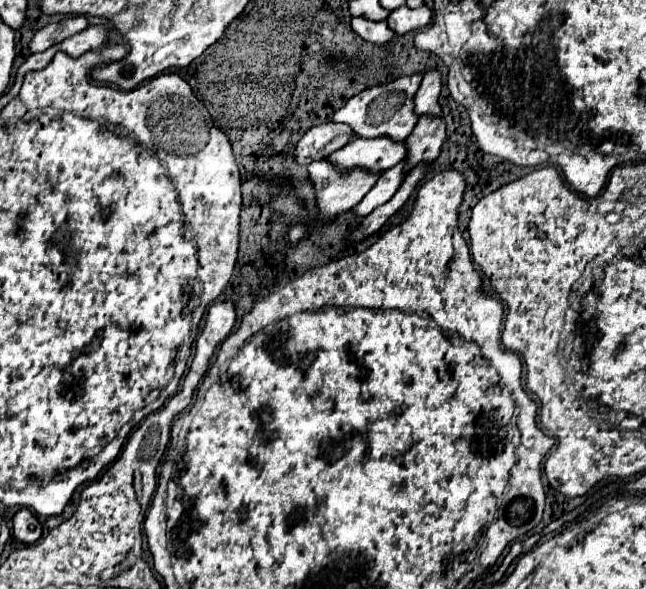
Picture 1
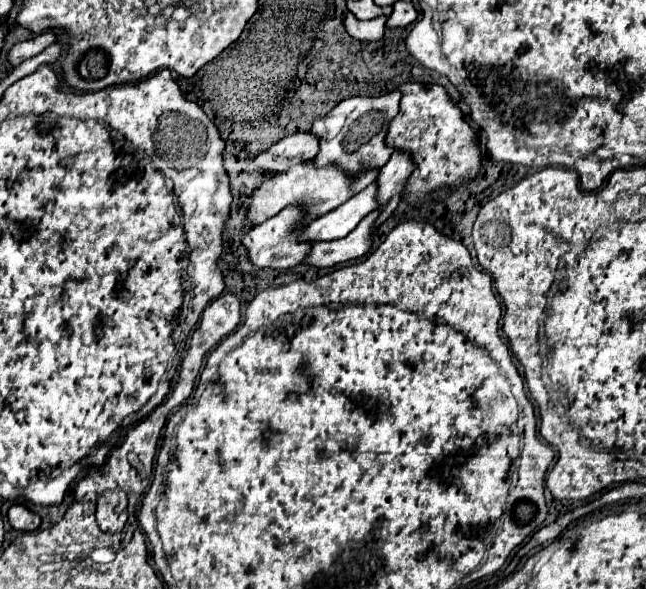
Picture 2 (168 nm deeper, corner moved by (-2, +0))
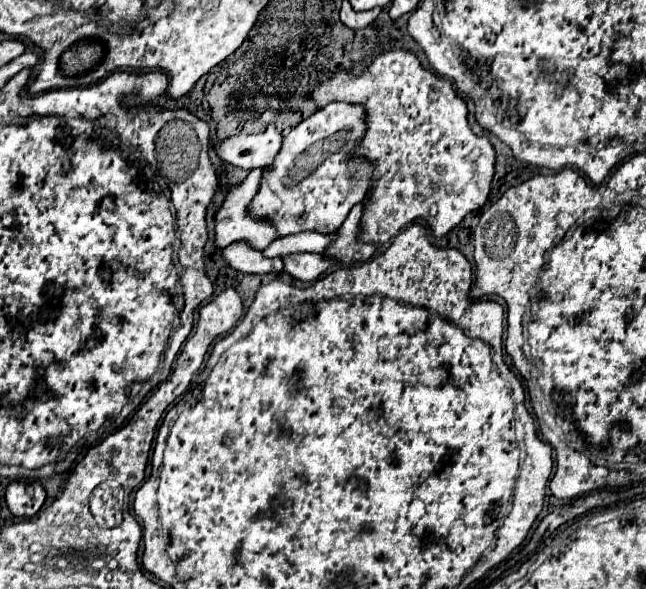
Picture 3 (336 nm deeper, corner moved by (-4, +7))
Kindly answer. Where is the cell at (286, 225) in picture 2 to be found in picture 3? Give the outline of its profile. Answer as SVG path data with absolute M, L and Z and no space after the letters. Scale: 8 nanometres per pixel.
M233 242L231 246L223 248L223 258L227 264L245 274L267 274L267 272L281 272L283 260L281 258L267 258L261 250L249 246L247 242Z

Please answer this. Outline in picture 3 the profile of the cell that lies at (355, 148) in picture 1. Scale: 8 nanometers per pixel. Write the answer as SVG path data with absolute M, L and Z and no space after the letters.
M255 168L255 170L249 172L249 176L239 186L235 186L227 194L225 204L221 206L221 210L215 216L215 244L219 248L225 248L227 244L233 244L235 240L247 240L253 248L265 250L273 240L277 240L277 228L275 228L275 224L271 220L265 220L265 218L255 218L251 214L251 210L249 210L251 200L259 192L261 178L263 178L263 170L261 168Z

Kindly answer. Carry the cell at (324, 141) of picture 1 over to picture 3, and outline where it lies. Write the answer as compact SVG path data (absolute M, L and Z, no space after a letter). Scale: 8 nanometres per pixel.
M271 124L261 134L239 134L227 138L217 150L217 154L221 160L233 166L253 170L269 166L279 154L281 146L283 146L283 136Z

